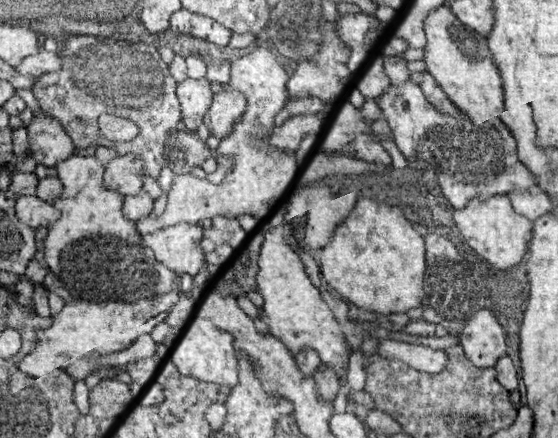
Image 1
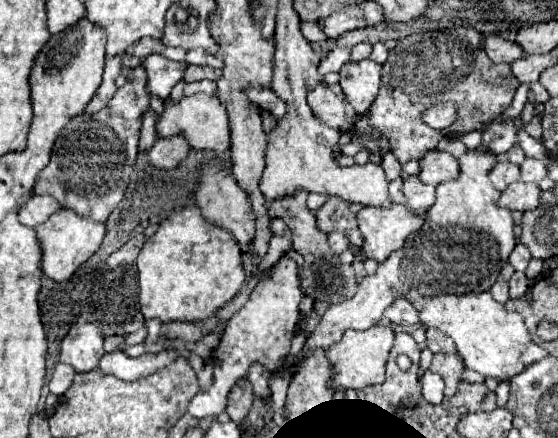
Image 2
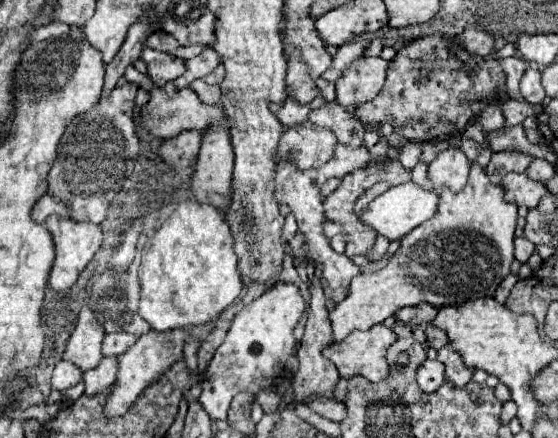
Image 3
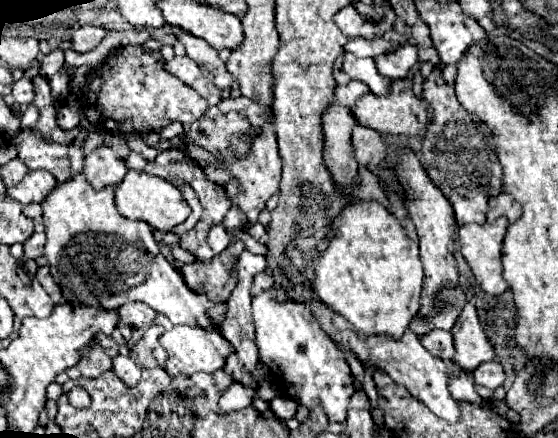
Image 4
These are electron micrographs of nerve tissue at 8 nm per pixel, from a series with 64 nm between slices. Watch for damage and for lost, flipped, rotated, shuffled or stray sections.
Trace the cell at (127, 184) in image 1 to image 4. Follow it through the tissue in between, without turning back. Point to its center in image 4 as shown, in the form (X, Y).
(103, 168)

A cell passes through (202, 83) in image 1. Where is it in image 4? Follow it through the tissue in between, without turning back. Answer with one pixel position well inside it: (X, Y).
(190, 74)

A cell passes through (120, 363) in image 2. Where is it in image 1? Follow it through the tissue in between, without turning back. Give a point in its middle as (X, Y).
(422, 358)

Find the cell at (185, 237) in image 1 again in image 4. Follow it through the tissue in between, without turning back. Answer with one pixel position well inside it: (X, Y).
(141, 198)

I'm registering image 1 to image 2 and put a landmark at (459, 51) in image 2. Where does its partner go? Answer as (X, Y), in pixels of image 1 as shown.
(94, 61)

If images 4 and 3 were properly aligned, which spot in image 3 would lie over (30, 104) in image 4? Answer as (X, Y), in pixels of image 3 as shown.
(527, 104)

